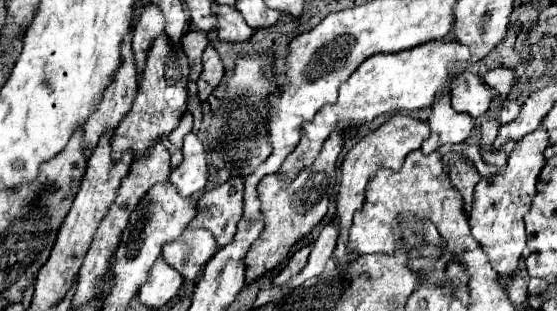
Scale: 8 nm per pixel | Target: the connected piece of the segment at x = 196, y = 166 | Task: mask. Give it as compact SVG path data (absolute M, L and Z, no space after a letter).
M195 133L185 137L183 163L171 171L169 183L175 185L181 197L189 197L207 185L207 153Z

